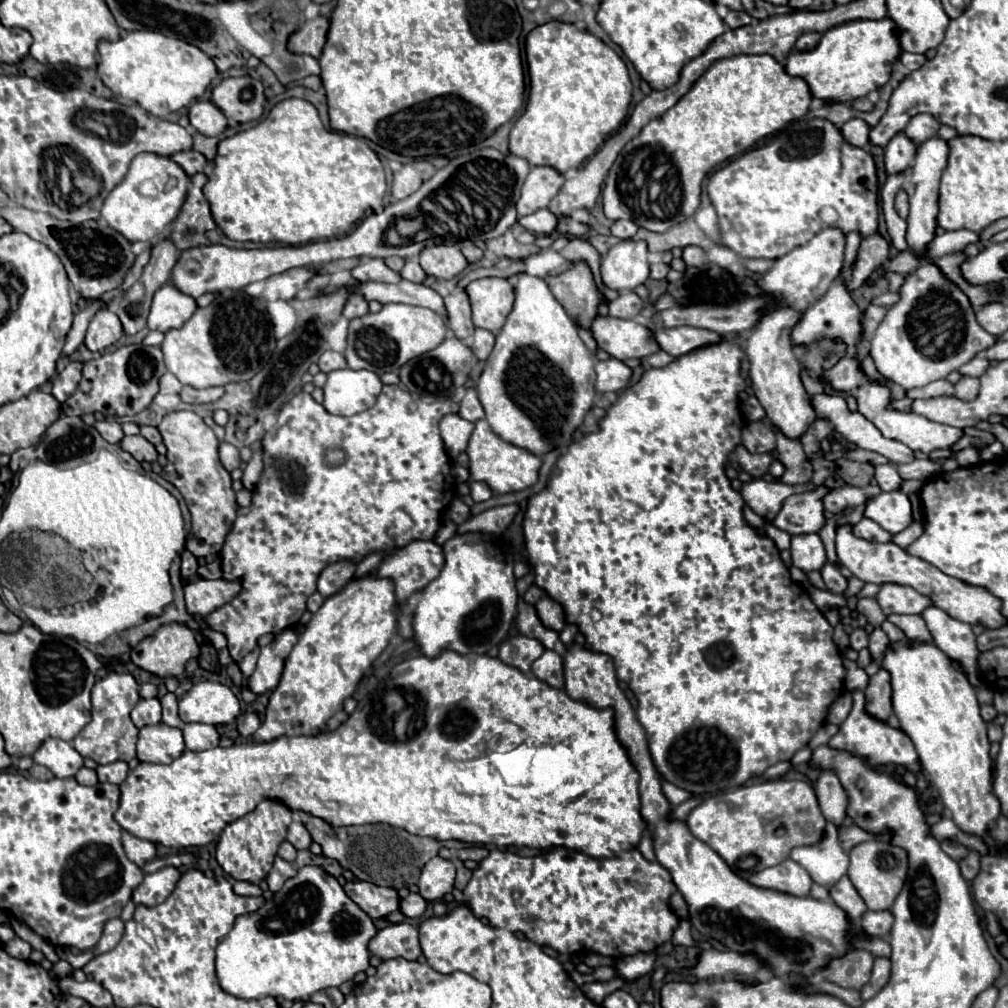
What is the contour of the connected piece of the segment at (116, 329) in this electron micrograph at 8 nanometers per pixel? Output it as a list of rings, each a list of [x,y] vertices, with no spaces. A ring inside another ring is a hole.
[[[100,309],[88,327],[86,333],[86,347],[90,351],[104,351],[106,347],[114,345],[122,337],[122,323],[110,309]]]

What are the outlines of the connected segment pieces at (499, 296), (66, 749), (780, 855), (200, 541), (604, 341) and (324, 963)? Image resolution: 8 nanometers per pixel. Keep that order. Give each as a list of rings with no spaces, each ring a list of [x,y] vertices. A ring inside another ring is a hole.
[[[486,277],[472,281],[466,287],[472,303],[472,321],[476,327],[500,333],[514,303],[514,287],[508,279]]]
[[[46,739],[32,757],[38,765],[48,767],[58,779],[74,777],[76,771],[84,765],[84,757],[62,739]]]
[[[778,779],[778,781],[766,781],[766,783],[748,785],[748,787],[738,787],[735,790],[706,799],[698,807],[692,809],[692,813],[686,819],[686,825],[692,831],[692,835],[696,839],[704,841],[706,845],[710,845],[730,865],[730,869],[736,875],[740,875],[742,879],[748,879],[750,875],[758,873],[760,869],[766,869],[766,867],[772,867],[772,865],[778,865],[780,861],[784,861],[794,847],[820,843],[824,837],[826,819],[822,817],[814,787],[810,783]],[[778,827],[784,827],[786,833],[776,835],[774,831]]]
[[[172,411],[164,415],[158,429],[168,449],[168,465],[164,467],[162,477],[182,493],[190,509],[192,523],[186,549],[196,557],[214,561],[238,511],[230,473],[218,459],[218,439],[214,431],[204,423],[204,419],[194,411]]]
[[[598,315],[592,323],[592,335],[602,351],[620,361],[632,357],[646,359],[648,355],[660,351],[652,331],[636,321]]]
[[[304,865],[258,911],[236,917],[234,927],[216,947],[216,977],[226,993],[240,999],[284,997],[288,1001],[308,1001],[312,993],[326,987],[340,987],[356,973],[366,971],[370,959],[368,941],[374,935],[376,927],[372,919],[344,893],[336,879],[316,865]]]

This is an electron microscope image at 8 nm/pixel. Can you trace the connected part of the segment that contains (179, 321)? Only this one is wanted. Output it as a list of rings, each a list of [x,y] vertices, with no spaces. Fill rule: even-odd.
[[[164,285],[162,289],[156,291],[150,317],[148,317],[148,327],[158,329],[166,333],[168,329],[178,329],[192,317],[192,313],[198,309],[196,299],[190,295],[180,293],[174,285]]]

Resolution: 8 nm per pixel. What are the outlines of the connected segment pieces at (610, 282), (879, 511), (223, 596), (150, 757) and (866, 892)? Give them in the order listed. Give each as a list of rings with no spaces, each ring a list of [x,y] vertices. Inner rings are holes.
[[[620,241],[602,257],[602,279],[610,289],[632,291],[650,275],[646,241]]]
[[[902,491],[880,493],[878,497],[868,499],[864,517],[876,521],[882,529],[886,529],[892,535],[904,531],[914,521],[910,499]]]
[[[194,579],[184,585],[186,611],[190,615],[208,615],[222,605],[226,605],[240,591],[240,581],[224,581],[224,579]]]
[[[164,723],[146,725],[138,737],[138,759],[148,763],[172,763],[184,753],[184,735],[180,727]]]
[[[866,841],[866,843],[856,845],[850,851],[848,877],[854,883],[854,887],[858,889],[866,907],[872,911],[882,911],[882,909],[892,907],[894,899],[898,897],[904,885],[906,875],[908,875],[908,853],[902,847],[882,843],[882,841]]]

